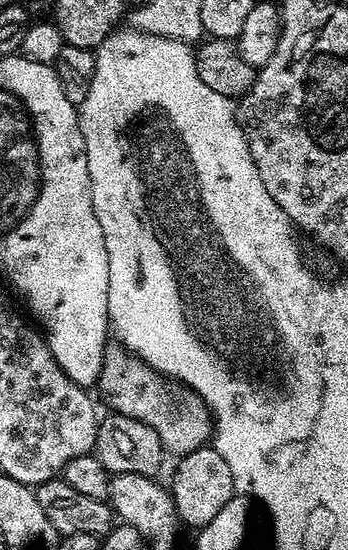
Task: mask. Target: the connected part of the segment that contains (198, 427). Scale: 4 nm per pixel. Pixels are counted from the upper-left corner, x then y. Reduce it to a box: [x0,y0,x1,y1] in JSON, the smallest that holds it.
[96,345,212,457]

